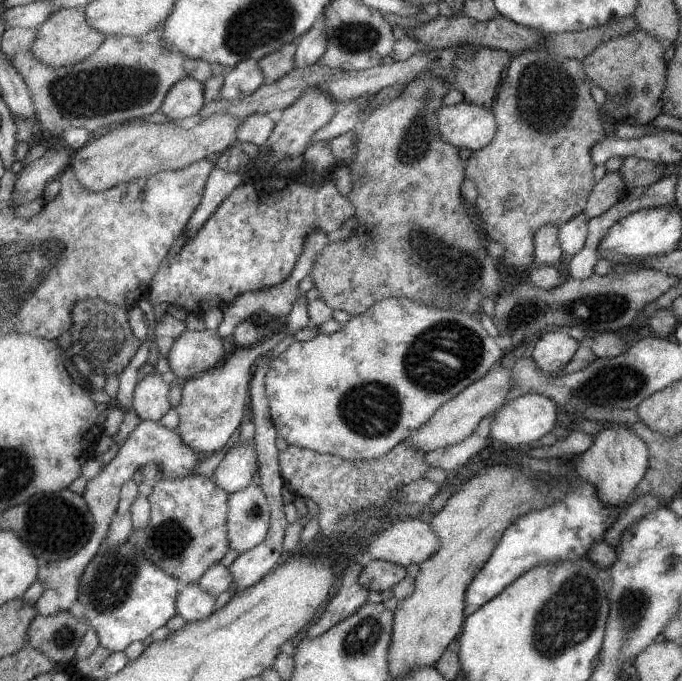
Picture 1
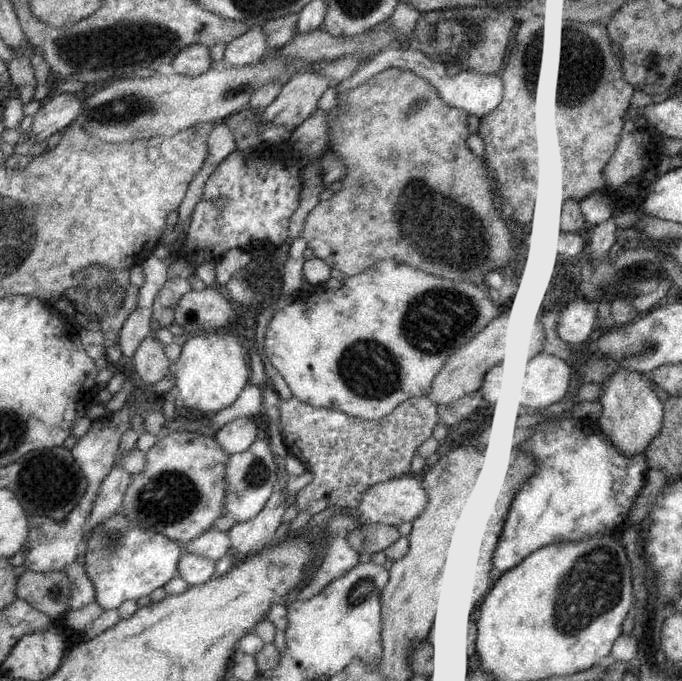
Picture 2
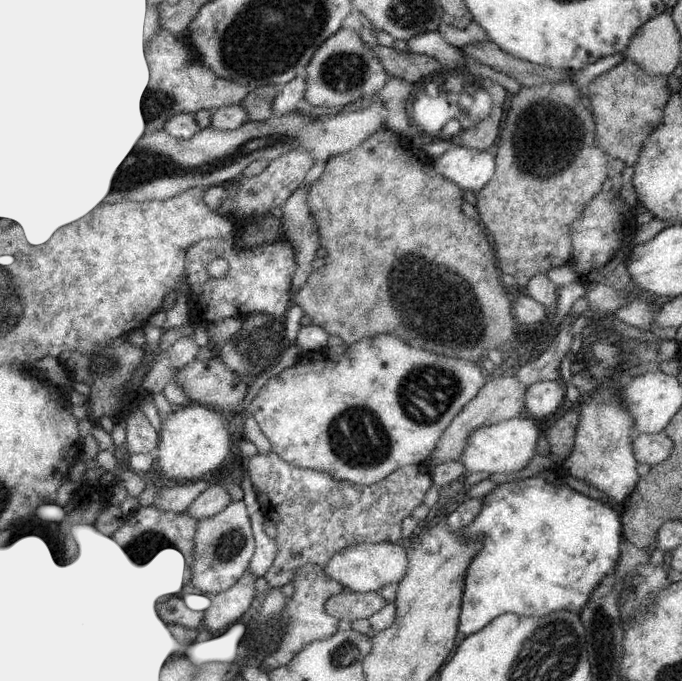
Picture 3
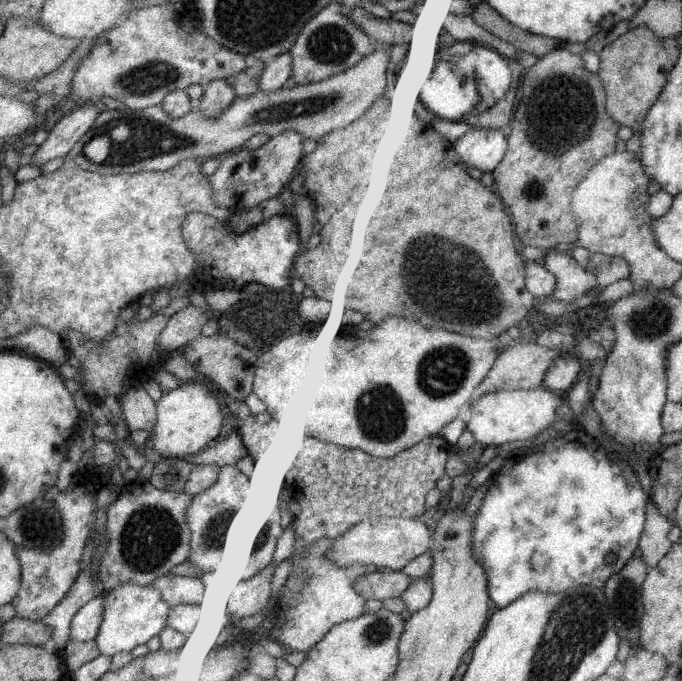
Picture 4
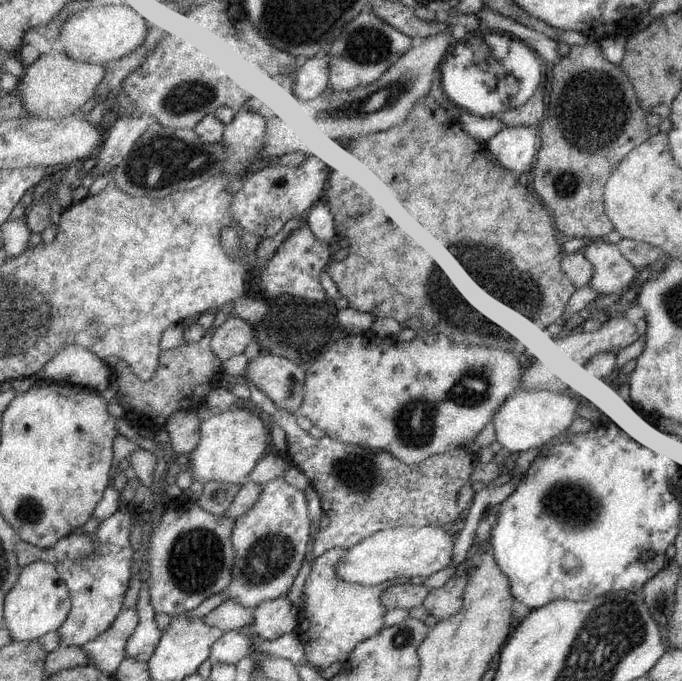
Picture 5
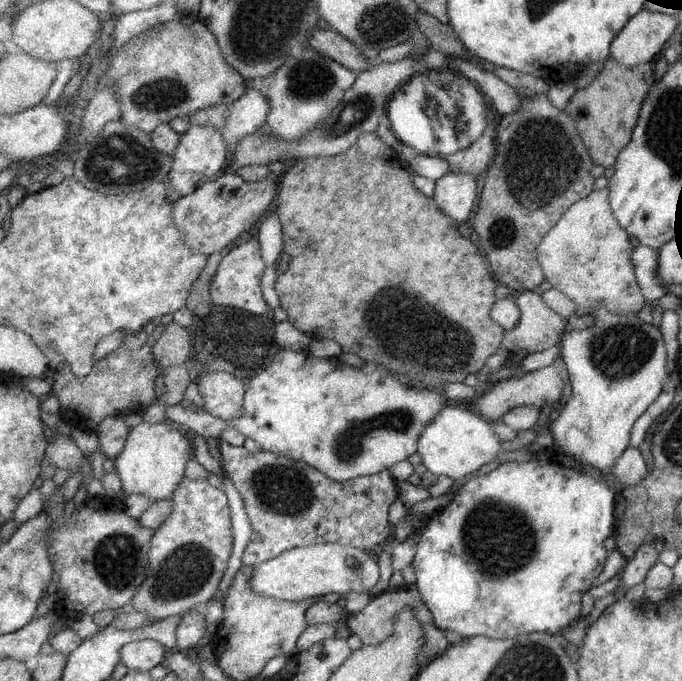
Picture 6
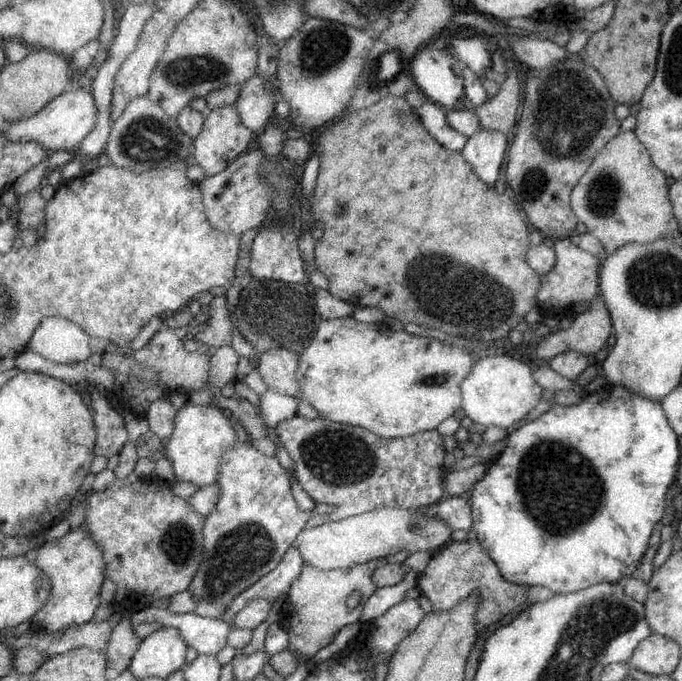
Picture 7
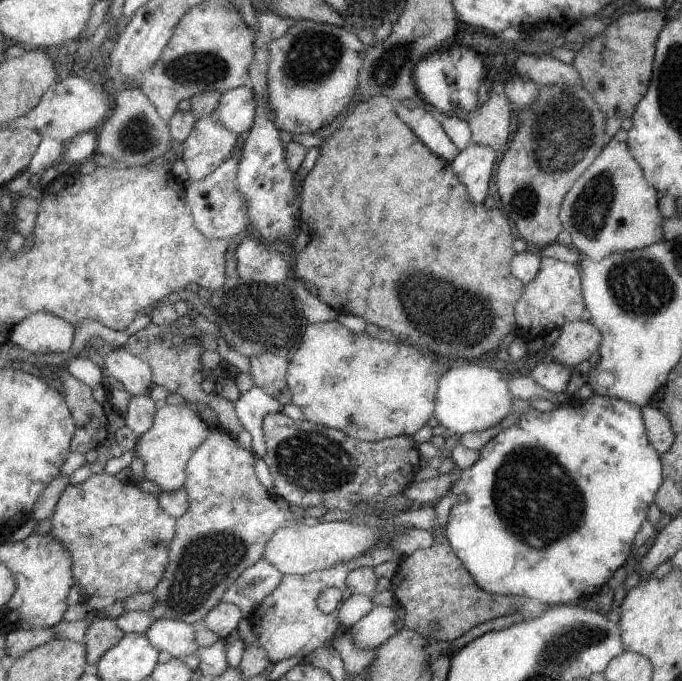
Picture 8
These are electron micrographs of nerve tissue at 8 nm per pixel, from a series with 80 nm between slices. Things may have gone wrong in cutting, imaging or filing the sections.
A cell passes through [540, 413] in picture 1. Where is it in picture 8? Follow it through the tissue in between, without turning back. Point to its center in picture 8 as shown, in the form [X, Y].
[468, 399]

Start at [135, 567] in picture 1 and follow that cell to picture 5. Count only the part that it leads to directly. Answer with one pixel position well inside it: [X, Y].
[186, 642]

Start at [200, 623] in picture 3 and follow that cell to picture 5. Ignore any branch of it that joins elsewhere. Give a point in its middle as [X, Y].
[231, 615]

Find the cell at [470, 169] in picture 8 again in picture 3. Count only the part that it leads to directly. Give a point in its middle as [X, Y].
[471, 170]

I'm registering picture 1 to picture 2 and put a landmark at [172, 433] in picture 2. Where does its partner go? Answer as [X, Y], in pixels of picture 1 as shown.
[168, 475]

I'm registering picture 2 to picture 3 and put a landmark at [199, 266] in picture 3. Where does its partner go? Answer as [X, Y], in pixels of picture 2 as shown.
[203, 200]

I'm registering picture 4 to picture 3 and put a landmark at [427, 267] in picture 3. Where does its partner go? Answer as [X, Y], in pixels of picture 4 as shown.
[441, 241]

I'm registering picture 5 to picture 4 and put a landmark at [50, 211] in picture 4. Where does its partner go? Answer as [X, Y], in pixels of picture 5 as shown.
[92, 237]

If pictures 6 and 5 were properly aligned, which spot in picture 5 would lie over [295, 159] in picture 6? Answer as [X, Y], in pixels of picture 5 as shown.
[352, 129]

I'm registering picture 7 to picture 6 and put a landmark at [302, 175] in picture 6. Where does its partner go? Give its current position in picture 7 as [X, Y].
[331, 142]

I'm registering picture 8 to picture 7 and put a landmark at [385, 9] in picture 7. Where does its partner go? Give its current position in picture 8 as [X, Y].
[380, 15]

